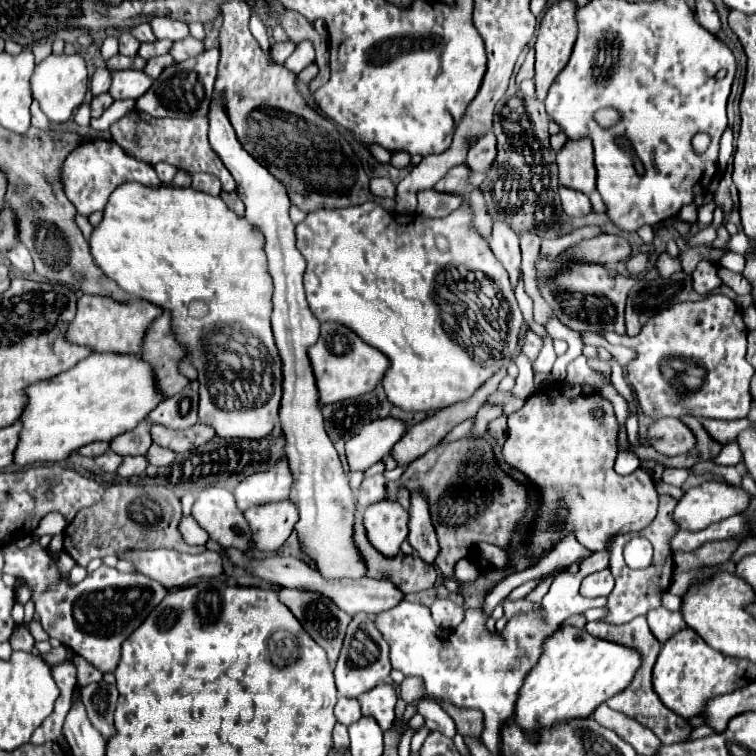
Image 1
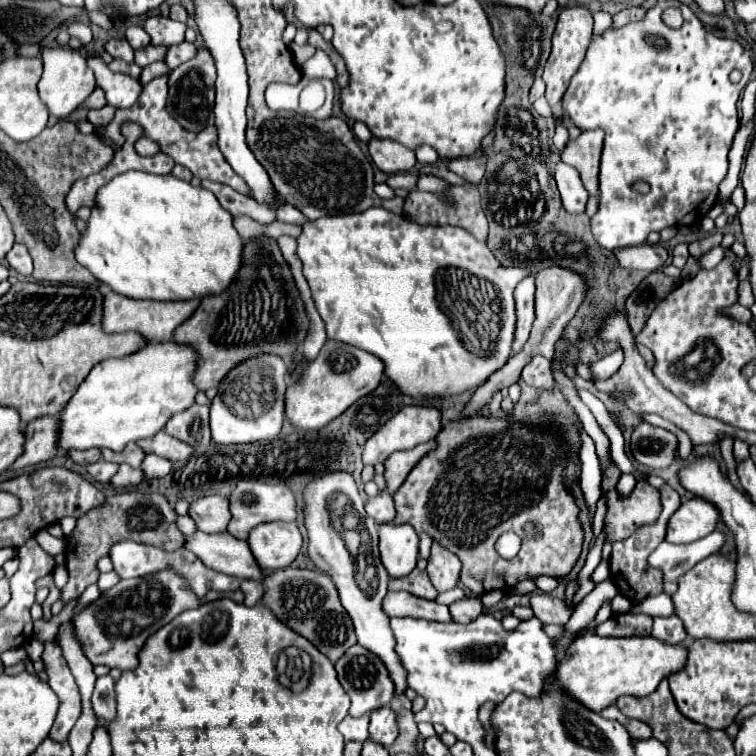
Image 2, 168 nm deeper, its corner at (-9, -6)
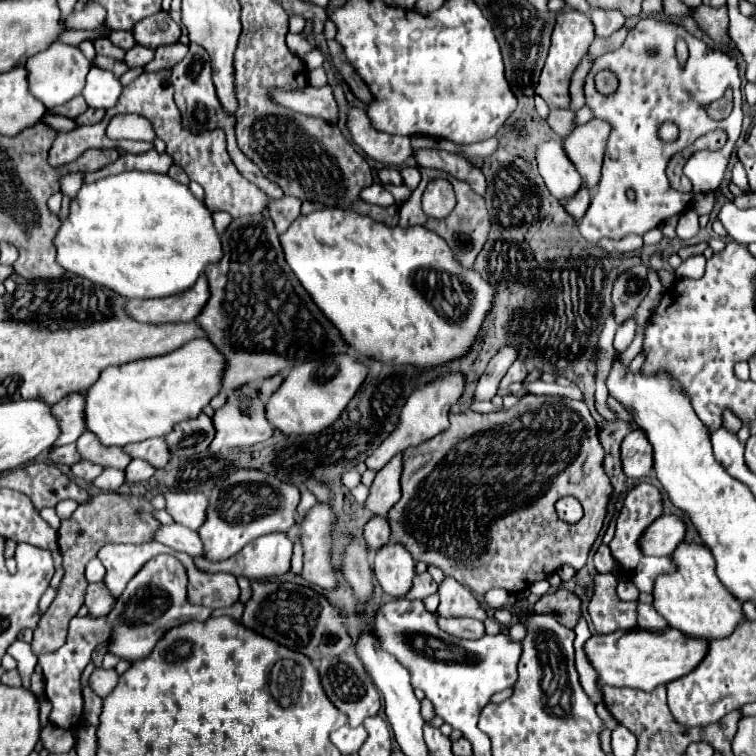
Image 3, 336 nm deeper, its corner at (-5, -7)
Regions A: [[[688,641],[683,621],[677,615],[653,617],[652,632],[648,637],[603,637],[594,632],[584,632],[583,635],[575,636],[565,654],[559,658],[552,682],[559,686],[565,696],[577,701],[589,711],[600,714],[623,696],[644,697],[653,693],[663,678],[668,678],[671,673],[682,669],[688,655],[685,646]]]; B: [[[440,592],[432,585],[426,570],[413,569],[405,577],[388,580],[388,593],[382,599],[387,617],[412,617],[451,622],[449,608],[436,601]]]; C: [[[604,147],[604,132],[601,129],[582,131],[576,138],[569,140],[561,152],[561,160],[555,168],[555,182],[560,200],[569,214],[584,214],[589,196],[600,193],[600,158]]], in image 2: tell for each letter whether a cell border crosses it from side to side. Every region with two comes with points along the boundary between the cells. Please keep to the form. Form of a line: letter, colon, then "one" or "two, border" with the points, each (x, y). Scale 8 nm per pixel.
A: two, border (651, 636), (667, 644), (684, 645)
B: two, border (388, 590), (407, 590), (422, 598), (435, 600)
C: two, border (561, 162), (568, 164), (578, 172), (579, 178), (589, 195)

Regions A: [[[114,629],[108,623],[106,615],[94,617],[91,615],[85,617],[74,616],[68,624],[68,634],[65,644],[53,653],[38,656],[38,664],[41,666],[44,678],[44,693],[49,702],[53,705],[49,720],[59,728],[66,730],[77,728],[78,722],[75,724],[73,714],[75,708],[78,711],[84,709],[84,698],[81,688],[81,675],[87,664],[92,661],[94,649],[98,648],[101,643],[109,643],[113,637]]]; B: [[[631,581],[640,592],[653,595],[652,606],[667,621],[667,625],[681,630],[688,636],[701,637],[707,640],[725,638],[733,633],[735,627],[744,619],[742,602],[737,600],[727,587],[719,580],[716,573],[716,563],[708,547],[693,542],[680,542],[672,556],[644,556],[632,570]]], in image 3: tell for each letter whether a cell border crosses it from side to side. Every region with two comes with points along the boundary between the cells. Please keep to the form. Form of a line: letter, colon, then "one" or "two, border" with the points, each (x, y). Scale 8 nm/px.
A: one
B: two, border (671, 556), (674, 567), (671, 571), (660, 573), (653, 580), (652, 593)

